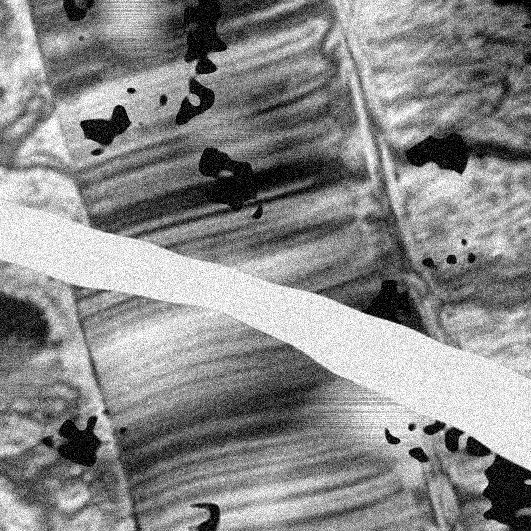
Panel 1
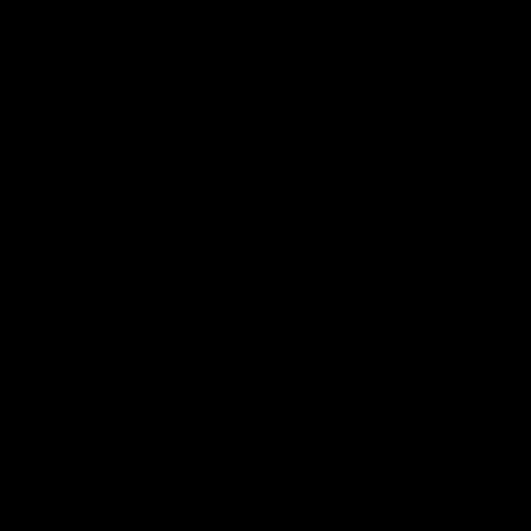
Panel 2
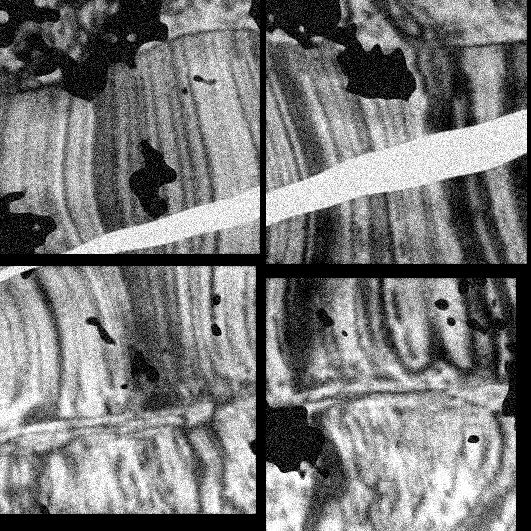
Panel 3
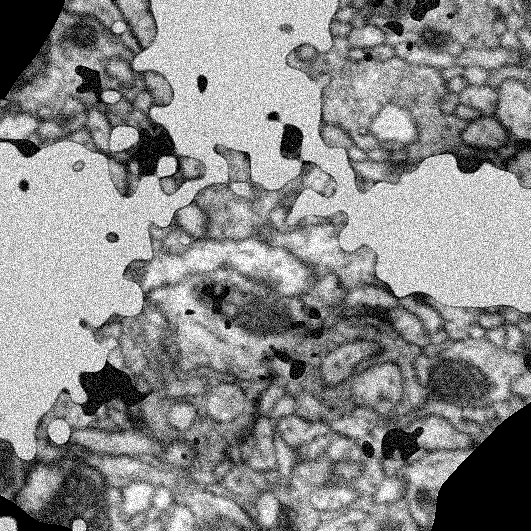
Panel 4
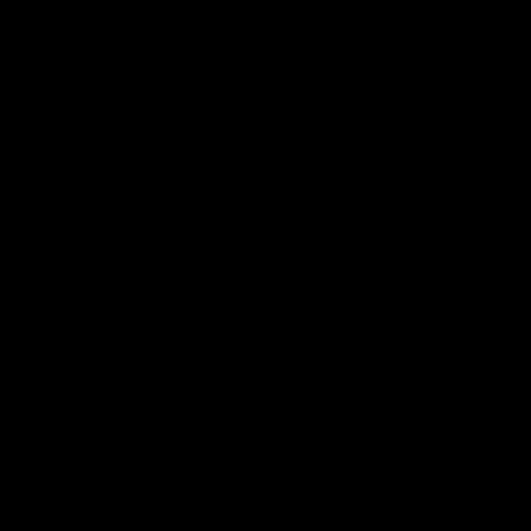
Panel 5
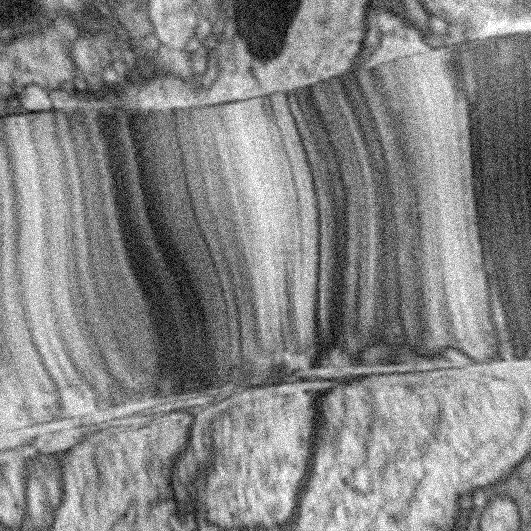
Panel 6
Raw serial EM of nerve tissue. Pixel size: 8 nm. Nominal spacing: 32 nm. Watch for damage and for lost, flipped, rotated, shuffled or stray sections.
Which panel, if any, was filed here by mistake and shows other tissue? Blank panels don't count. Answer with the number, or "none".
4

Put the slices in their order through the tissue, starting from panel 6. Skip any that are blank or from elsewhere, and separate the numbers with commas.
6, 1, 3

